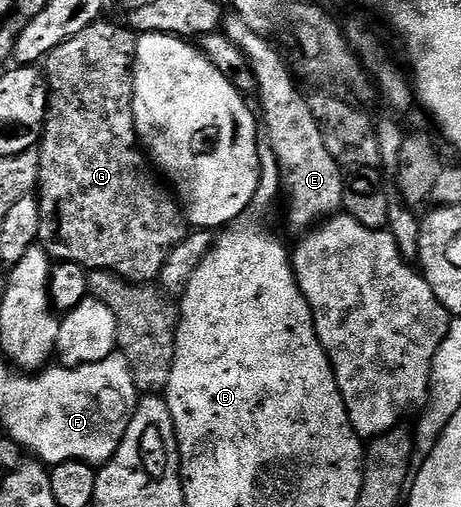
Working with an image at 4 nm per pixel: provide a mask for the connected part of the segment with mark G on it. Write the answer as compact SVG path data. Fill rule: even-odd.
M100 18L91 24L81 34L69 38L57 50L47 55L45 75L47 78L47 118L43 122L43 134L38 145L39 154L39 209L41 210L41 230L39 244L47 251L52 261L64 264L79 264L88 270L114 272L122 280L130 284L150 285L158 281L161 270L165 266L165 258L175 249L188 234L189 225L180 201L166 187L159 185L160 177L153 171L144 149L139 143L135 132L135 115L133 114L133 82L135 81L135 41L136 33L130 27L122 28L119 24L110 24L107 18Z

